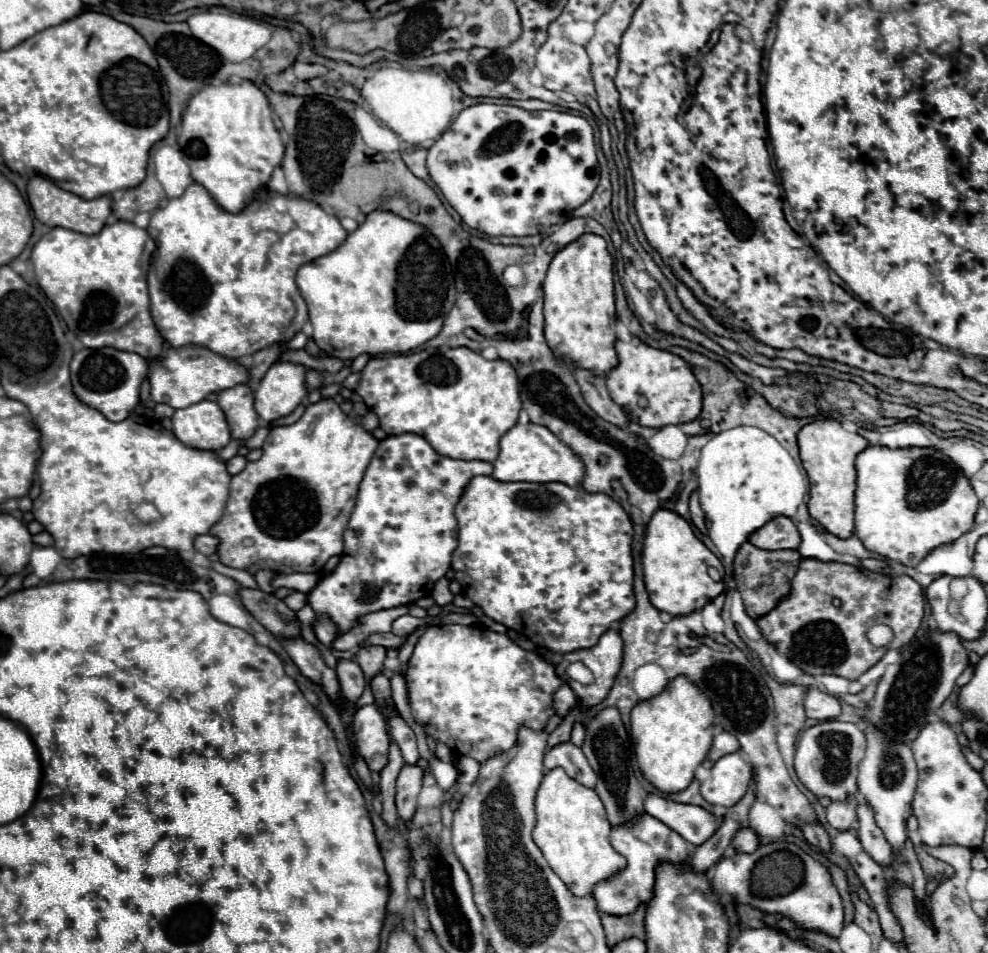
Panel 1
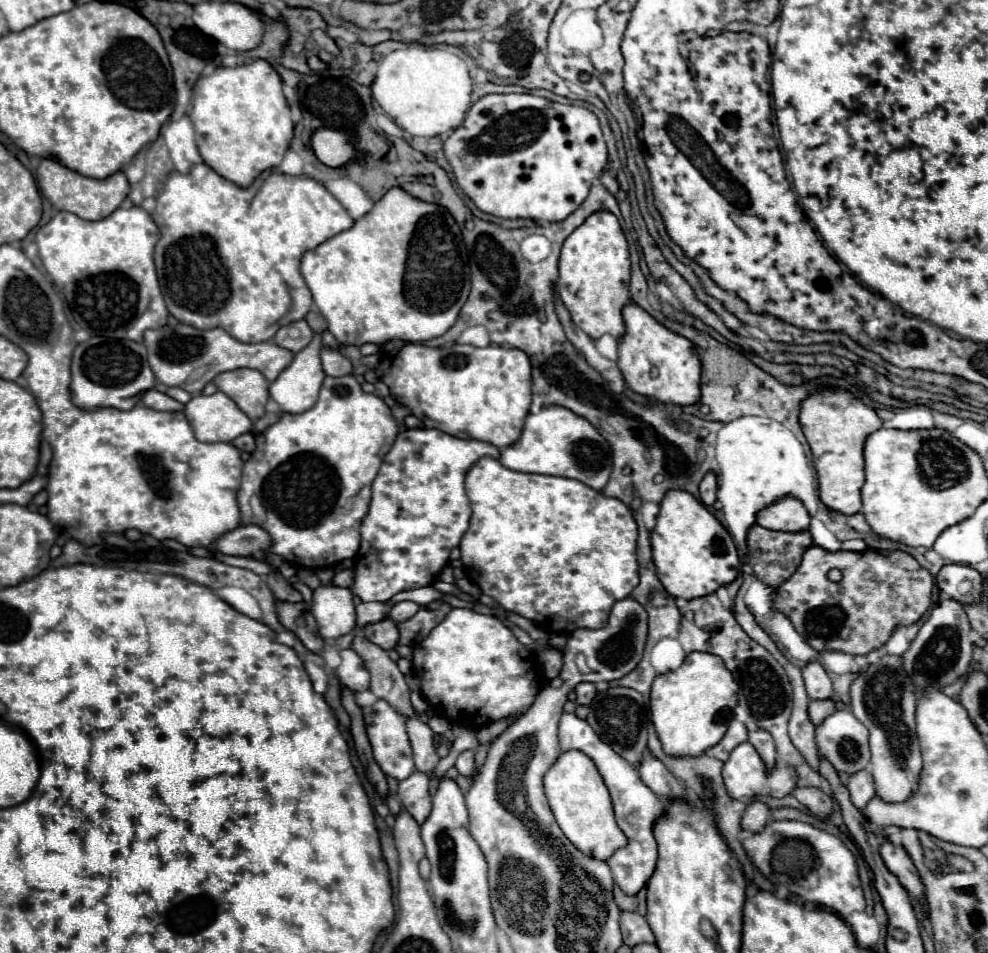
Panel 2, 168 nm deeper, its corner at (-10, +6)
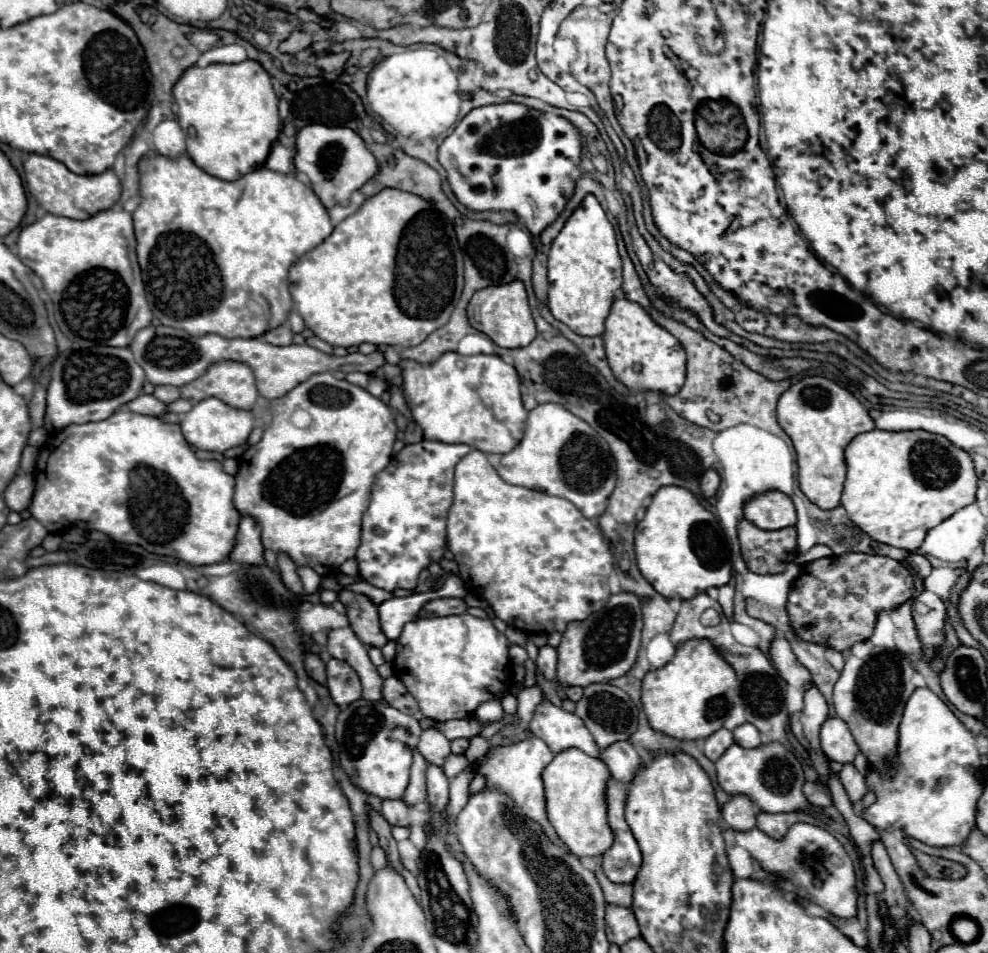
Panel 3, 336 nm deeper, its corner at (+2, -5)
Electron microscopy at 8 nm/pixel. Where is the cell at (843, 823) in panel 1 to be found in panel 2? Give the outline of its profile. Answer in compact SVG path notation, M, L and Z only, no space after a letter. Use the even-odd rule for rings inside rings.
M857 771L857 775L851 775L847 789L851 793L851 801L857 809L865 809L865 805L875 797L875 783L871 773L865 771Z

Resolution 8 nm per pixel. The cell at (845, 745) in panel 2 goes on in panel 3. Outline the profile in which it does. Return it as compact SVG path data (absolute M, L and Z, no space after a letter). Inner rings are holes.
M827 718L821 726L821 750L829 762L851 764L859 752L849 728L841 718Z

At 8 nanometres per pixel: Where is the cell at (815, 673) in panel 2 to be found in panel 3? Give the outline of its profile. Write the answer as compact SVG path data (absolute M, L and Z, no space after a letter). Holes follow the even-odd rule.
M775 638L771 642L771 658L775 668L779 670L781 678L791 684L793 688L805 692L807 688L813 686L811 672L795 658L795 654L789 648L789 642L785 638Z

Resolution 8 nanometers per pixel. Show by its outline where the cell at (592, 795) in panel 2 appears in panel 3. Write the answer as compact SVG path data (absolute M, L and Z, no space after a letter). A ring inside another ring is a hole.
M573 748L557 754L543 770L547 820L569 852L579 858L601 856L613 846L613 834L607 824L605 806L605 782L609 776L611 774L601 760L589 758L585 752Z

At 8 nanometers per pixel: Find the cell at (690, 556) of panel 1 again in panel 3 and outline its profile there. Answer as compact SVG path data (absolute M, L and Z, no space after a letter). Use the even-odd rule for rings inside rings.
M663 486L653 494L653 500L645 512L645 518L637 524L635 532L635 554L637 554L637 566L643 578L667 600L691 600L699 592L705 592L707 588L725 586L731 578L731 560L727 554L727 548L723 546L721 538L721 526L715 520L715 516L699 504L695 494L689 490L681 490L677 486Z

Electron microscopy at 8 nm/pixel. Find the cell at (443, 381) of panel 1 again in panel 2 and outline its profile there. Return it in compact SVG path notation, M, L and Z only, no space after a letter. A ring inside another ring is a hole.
M405 343L395 355L385 355L377 369L377 377L383 379L391 393L411 409L413 415L423 419L425 427L439 429L461 439L481 439L497 447L513 445L523 431L525 417L531 407L531 363L521 349L487 345L483 349L473 345L451 345L451 347L427 347L421 343Z

